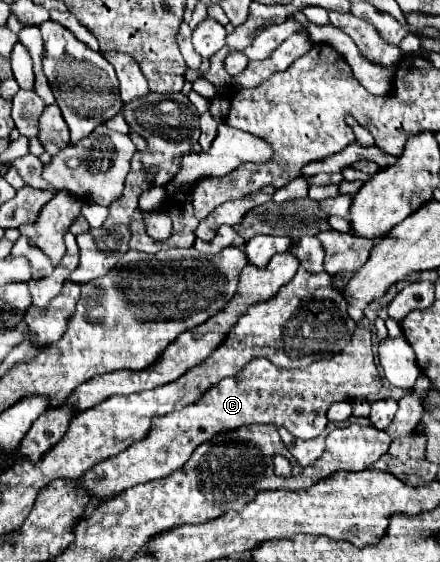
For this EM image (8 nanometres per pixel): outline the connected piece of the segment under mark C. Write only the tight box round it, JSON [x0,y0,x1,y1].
[79,327,383,520]

